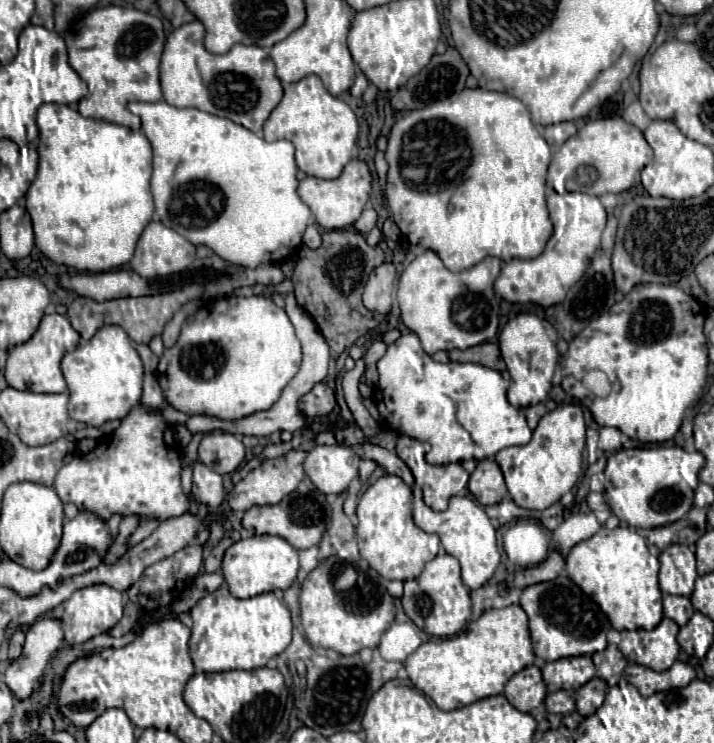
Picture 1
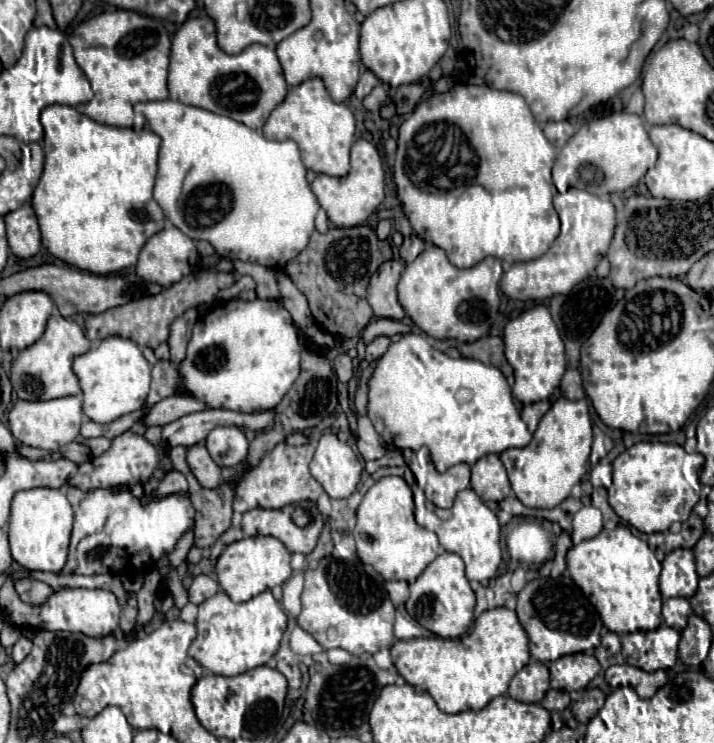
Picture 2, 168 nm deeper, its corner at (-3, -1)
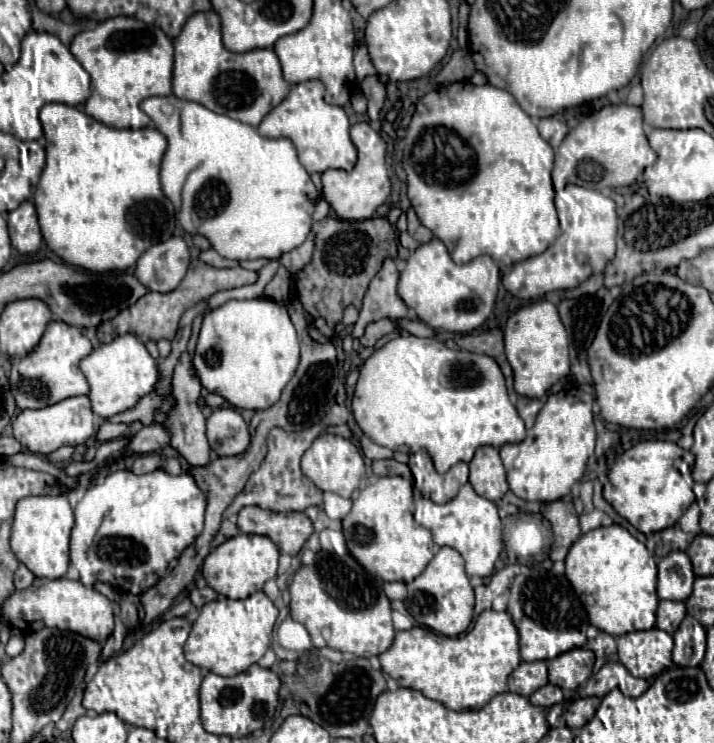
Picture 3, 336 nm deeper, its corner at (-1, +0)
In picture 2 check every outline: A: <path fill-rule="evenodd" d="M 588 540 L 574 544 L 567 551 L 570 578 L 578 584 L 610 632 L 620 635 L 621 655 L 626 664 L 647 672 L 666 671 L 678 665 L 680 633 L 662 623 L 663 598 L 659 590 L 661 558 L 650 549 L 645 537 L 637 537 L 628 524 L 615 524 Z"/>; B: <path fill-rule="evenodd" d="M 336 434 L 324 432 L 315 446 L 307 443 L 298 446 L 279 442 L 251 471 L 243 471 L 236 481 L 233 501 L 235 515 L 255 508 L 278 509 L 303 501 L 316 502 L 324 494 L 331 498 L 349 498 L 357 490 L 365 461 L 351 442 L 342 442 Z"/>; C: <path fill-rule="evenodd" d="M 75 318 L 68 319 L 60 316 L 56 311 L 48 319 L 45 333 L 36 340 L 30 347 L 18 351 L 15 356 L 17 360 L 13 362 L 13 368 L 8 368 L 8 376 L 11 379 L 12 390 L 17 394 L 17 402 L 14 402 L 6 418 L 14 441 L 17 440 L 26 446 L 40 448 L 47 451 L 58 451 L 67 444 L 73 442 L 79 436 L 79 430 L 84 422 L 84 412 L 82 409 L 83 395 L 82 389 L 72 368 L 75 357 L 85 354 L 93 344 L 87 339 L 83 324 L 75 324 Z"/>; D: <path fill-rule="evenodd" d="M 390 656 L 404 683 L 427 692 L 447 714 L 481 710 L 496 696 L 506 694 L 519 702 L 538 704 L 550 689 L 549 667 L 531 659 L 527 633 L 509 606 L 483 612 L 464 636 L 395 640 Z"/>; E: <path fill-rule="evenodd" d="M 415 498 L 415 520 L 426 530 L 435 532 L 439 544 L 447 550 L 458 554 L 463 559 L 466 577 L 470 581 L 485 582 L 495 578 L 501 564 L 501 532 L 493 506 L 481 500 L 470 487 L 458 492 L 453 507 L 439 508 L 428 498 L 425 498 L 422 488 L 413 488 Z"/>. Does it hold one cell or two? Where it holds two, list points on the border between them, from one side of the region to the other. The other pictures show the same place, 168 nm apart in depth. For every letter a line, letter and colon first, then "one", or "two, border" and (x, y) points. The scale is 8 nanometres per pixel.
A: two, border (662, 623), (655, 629), (627, 632), (620, 635)
B: two, border (315, 446), (314, 453), (308, 464), (308, 472), (325, 491)
C: two, border (81, 394), (76, 393), (45, 400), (19, 400)
D: two, border (530, 658), (509, 680), (507, 693)
E: one

